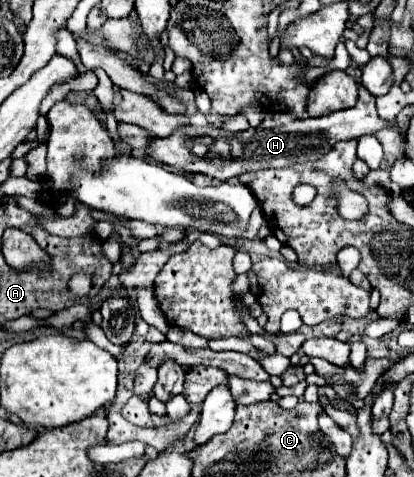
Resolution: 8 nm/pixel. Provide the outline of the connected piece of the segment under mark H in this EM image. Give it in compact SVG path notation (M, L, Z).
M360 85L358 103L352 109L330 113L316 119L294 119L288 113L266 113L266 119L260 127L250 127L242 133L230 133L216 127L180 127L174 129L168 137L150 137L146 155L156 159L162 165L184 173L200 173L210 179L228 181L248 171L260 171L268 167L286 167L290 163L306 163L324 155L334 143L360 139L364 135L376 135L380 129L396 127L378 117L376 97Z

